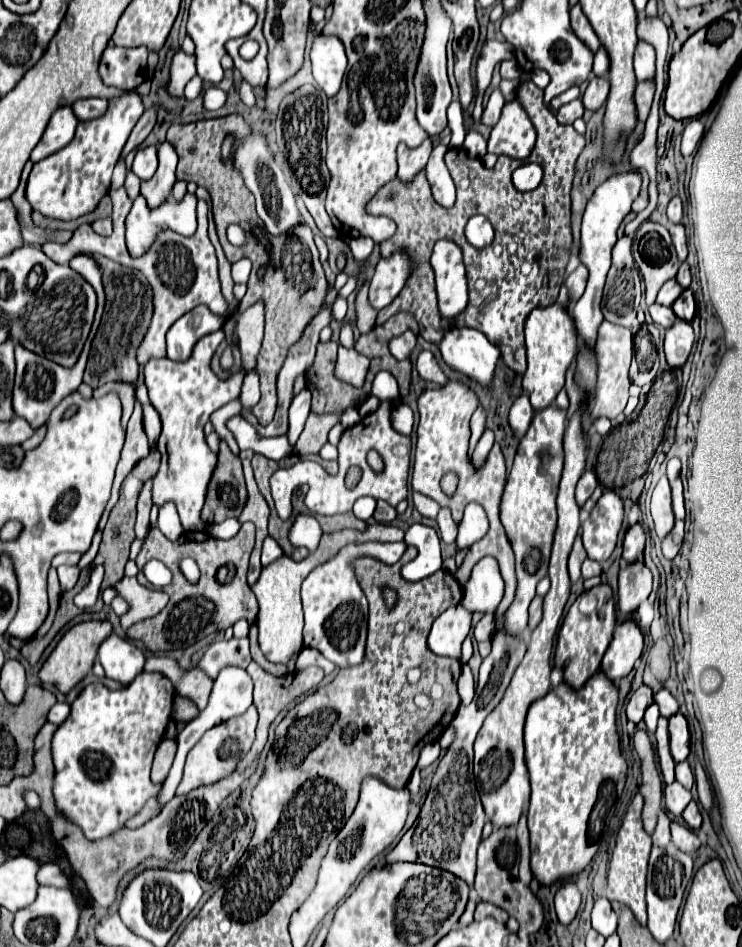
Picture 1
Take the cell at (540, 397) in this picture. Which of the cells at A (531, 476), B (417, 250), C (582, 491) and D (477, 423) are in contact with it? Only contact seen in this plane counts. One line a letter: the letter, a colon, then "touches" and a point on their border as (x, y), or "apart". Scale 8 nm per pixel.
A: touches (544, 408)
B: touches (524, 333)
C: apart
D: apart

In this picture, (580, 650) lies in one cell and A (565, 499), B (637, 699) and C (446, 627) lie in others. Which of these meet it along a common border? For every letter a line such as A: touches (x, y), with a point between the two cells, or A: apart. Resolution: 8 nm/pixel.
A: touches (555, 641)
B: apart
C: apart

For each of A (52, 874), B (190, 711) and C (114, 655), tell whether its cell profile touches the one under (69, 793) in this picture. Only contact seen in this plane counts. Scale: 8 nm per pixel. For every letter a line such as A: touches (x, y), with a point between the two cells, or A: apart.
A: apart
B: touches (172, 707)
C: touches (134, 680)

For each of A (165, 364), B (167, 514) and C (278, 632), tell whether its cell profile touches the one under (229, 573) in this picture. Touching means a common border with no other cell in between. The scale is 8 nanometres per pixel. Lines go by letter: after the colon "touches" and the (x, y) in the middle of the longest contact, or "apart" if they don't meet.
A: touches (196, 531)
B: touches (166, 536)
C: touches (256, 616)

